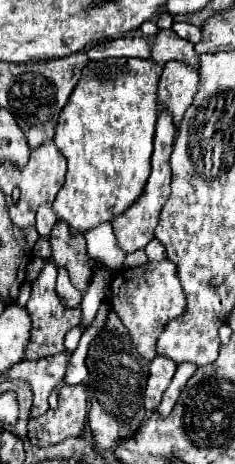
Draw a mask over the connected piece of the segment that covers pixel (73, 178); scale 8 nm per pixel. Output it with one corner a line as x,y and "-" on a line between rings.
152,59
90,61
68,103
60,111
54,143
68,161
68,173
52,209
56,211
58,219
68,223
72,233
84,233
100,223
112,221
112,217
124,213
124,209
128,209
128,205
140,197
150,173
152,137
158,117
156,85
162,69
164,67

